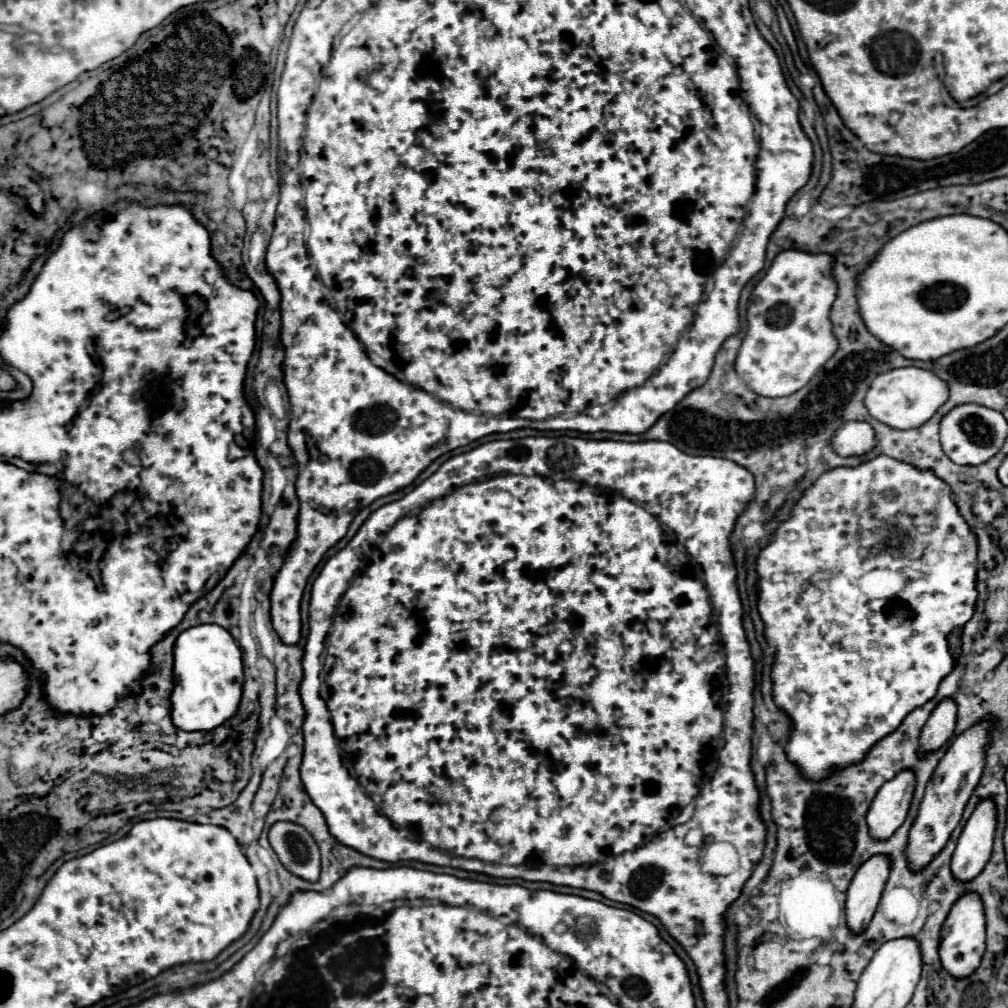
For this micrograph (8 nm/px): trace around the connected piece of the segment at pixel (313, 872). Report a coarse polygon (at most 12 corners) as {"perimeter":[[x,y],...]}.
{"perimeter":[[277,822],[269,842],[295,876],[317,882],[319,846],[299,824]]}

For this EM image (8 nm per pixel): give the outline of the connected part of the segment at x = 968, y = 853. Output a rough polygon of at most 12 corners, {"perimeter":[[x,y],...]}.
{"perimeter":[[979,802],[951,858],[959,882],[989,862],[997,818],[993,802]]}

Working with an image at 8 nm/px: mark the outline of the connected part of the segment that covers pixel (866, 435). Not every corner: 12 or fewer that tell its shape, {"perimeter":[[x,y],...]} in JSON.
{"perimeter":[[867,422],[839,426],[831,446],[839,456],[861,456],[873,448]]}

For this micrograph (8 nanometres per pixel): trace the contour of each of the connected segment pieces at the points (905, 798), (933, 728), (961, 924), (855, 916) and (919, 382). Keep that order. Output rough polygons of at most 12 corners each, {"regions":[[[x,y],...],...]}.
{"regions":[[[897,774],[867,812],[869,834],[889,840],[905,822],[913,774]],[[939,702],[921,730],[919,756],[943,748],[955,730],[957,706]],[[977,894],[961,896],[941,934],[939,960],[957,980],[979,968],[985,914]],[[871,858],[847,890],[847,928],[869,926],[889,876],[885,858]],[[915,366],[879,374],[865,408],[907,430],[925,424],[949,390]]]}

